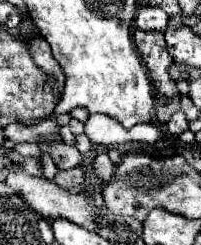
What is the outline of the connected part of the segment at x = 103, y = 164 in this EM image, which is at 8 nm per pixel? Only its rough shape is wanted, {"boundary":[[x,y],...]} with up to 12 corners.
{"boundary":[[105,153],[97,155],[93,167],[101,181],[113,177],[111,159]]}

